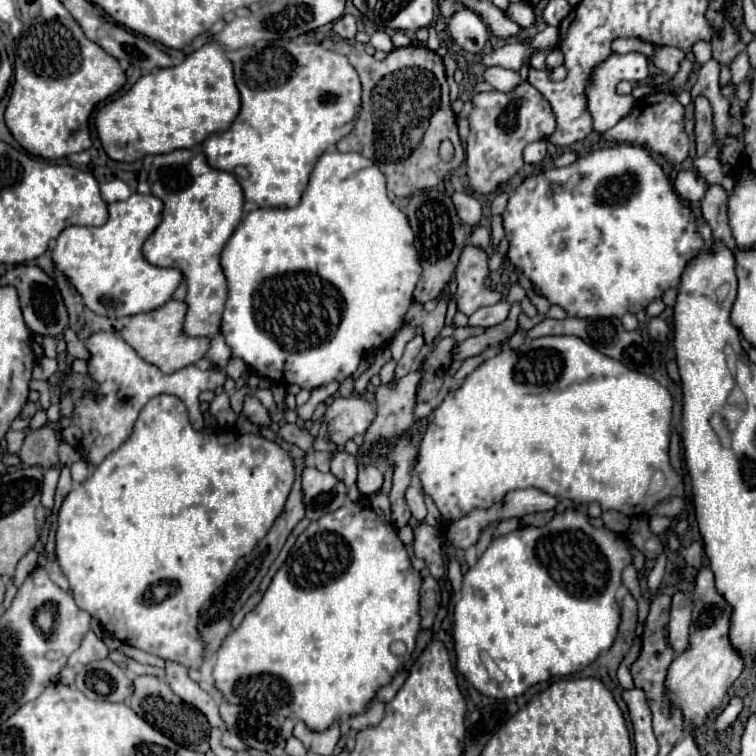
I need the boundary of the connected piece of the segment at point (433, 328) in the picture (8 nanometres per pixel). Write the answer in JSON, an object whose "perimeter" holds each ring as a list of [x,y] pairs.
{"perimeter":[[[438,302],[438,306],[426,314],[426,320],[422,324],[426,342],[432,342],[440,334],[442,326],[444,326],[444,314],[446,314],[446,302]]]}

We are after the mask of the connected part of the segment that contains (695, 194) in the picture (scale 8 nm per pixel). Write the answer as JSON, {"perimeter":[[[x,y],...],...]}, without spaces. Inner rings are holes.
{"perimeter":[[[682,170],[678,174],[678,178],[674,180],[674,188],[676,188],[678,196],[686,202],[700,202],[706,192],[704,180],[698,178],[692,170]]]}

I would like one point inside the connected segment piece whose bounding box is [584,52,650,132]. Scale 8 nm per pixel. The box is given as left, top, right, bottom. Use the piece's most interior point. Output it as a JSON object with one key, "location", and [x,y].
{"location":[606,107]}

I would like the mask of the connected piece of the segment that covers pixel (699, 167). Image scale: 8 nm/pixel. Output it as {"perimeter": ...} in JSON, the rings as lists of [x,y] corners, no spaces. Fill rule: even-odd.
{"perimeter":[[[715,146],[704,156],[696,157],[693,169],[696,174],[700,174],[711,185],[718,184],[724,186],[725,190],[732,190],[735,187],[735,179],[728,179],[722,172],[717,147]]]}

